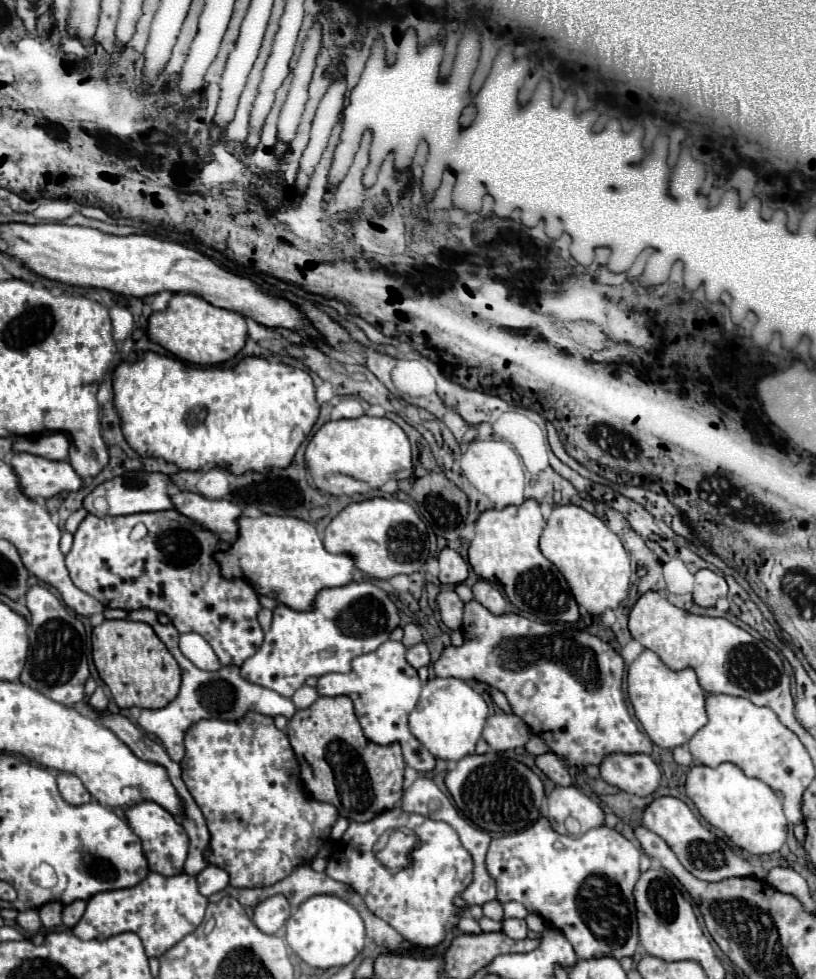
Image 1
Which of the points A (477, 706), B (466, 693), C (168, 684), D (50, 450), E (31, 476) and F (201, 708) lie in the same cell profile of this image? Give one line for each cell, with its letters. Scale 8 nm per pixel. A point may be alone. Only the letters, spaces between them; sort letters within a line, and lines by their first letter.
A B
C
D
E
F

